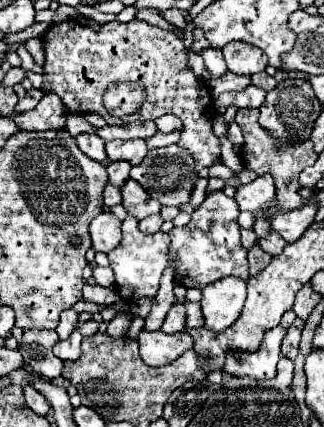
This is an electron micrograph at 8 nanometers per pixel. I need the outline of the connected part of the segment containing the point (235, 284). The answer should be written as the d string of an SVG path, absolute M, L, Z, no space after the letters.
M224 277L202 289L202 313L210 331L224 331L230 327L246 301L246 283L238 277Z

